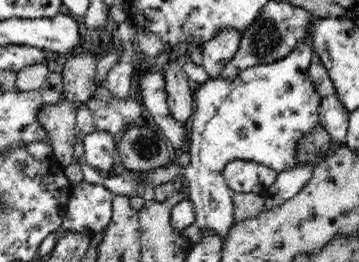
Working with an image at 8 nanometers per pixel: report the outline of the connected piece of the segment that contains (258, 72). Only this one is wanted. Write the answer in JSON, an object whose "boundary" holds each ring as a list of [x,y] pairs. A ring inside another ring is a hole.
{"boundary":[[[321,17],[311,20],[311,25],[306,28],[305,38],[300,40],[295,50],[286,58],[281,58],[271,64],[246,68],[233,80],[209,78],[195,87],[194,100],[197,103],[197,110],[193,112],[193,122],[191,122],[190,162],[187,166],[181,167],[177,174],[186,178],[188,198],[194,204],[194,223],[201,229],[201,232],[204,232],[202,235],[215,235],[223,244],[234,225],[233,192],[222,180],[221,174],[227,162],[243,159],[264,164],[278,173],[291,170],[297,165],[296,150],[299,141],[321,124],[321,119],[319,119],[321,97],[308,73],[311,59],[315,55],[311,32],[321,20],[323,20]]]}

